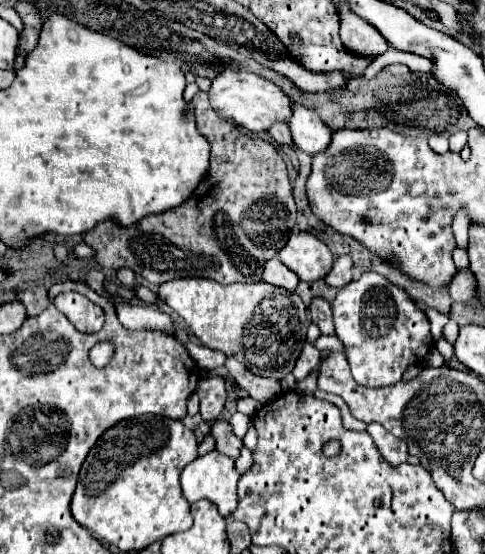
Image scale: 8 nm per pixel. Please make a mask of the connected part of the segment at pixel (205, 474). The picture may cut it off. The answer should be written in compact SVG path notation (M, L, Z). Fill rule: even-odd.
M217 450L207 452L205 456L195 458L191 464L187 464L181 472L181 488L183 488L183 496L189 502L197 502L197 500L209 500L213 504L217 504L219 512L227 518L235 508L237 508L237 480L239 480L239 472L235 470L235 460L219 454Z

